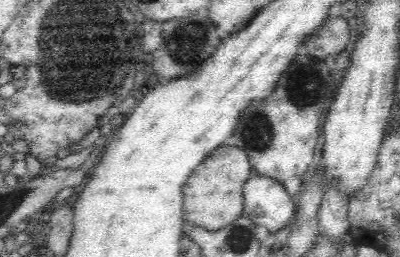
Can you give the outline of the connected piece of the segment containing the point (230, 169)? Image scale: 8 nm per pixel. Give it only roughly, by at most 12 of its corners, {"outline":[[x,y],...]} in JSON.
{"outline":[[214,149],[184,183],[184,220],[209,231],[242,214],[248,155]]}

